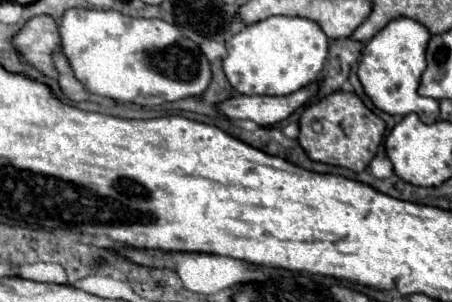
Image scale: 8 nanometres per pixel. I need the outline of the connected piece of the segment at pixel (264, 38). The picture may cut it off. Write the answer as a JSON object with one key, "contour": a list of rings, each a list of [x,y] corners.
{"contour":[[[268,17],[248,25],[226,41],[228,57],[224,59],[224,73],[232,87],[242,95],[288,95],[318,79],[328,57],[328,37],[322,27],[306,17]]]}

